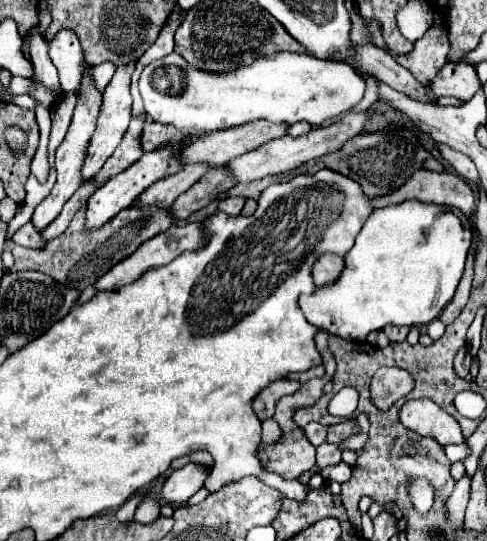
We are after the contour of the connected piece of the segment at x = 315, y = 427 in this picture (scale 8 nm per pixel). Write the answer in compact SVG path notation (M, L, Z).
M310 422L310 424L306 424L302 430L304 430L306 438L310 440L310 444L318 448L318 446L324 444L324 440L326 440L326 430L328 430L328 426L320 426L320 424L316 424L316 422Z

